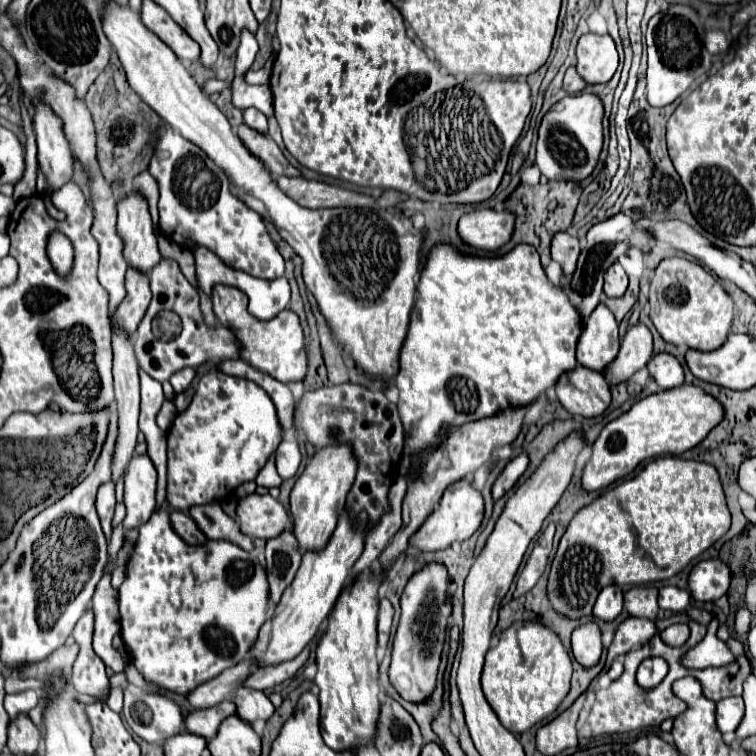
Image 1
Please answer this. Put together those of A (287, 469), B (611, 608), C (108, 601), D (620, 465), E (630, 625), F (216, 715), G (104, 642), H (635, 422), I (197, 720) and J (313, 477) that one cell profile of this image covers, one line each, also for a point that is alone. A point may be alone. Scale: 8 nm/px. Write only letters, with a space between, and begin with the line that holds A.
A
B
C G
D H
E
F I
J

